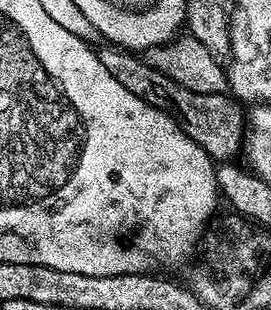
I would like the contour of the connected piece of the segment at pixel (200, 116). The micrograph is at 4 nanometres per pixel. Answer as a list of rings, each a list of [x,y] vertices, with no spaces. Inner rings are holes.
[[[116,45],[104,46],[106,47],[99,48],[98,54],[102,65],[106,65],[110,74],[122,85],[126,85],[130,93],[142,97],[142,101],[155,107],[162,107],[175,116],[184,132],[195,143],[202,145],[202,149],[206,149],[212,160],[232,161],[237,158],[236,154],[241,154],[245,140],[246,111],[231,94],[191,92],[158,68],[152,68],[139,54]]]

